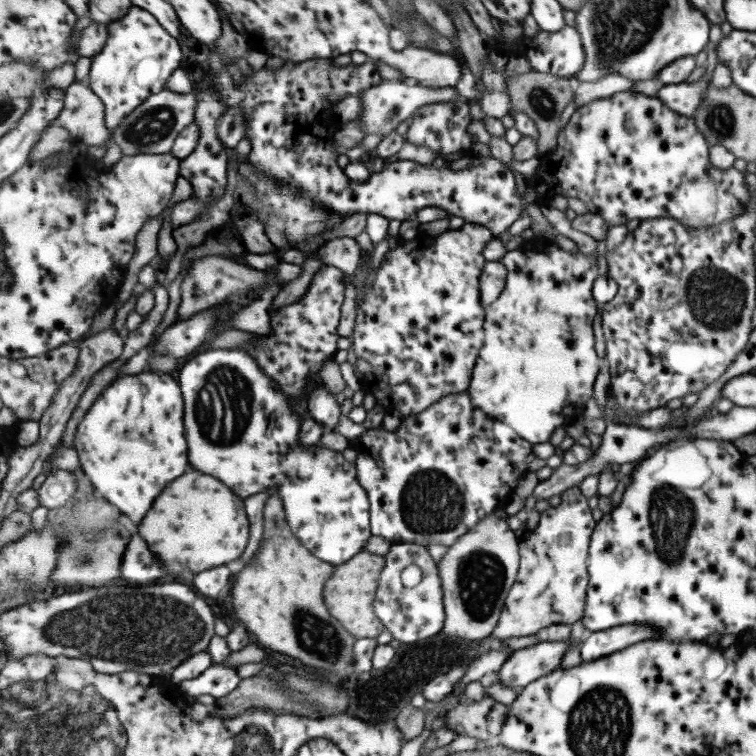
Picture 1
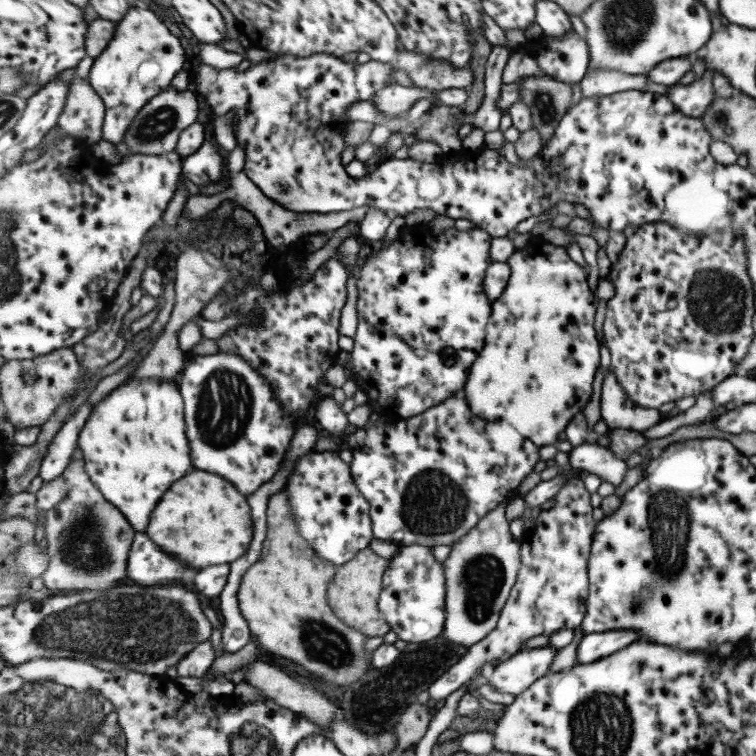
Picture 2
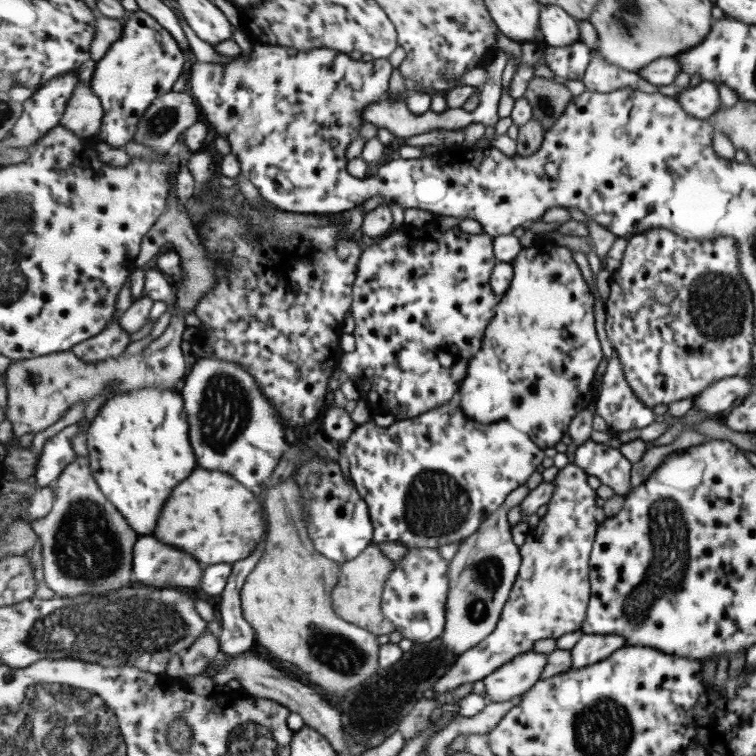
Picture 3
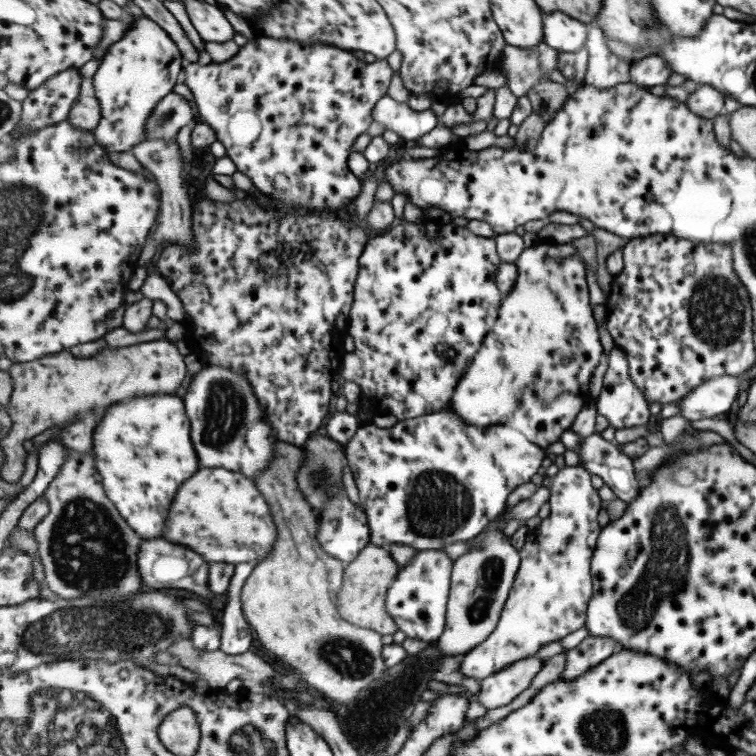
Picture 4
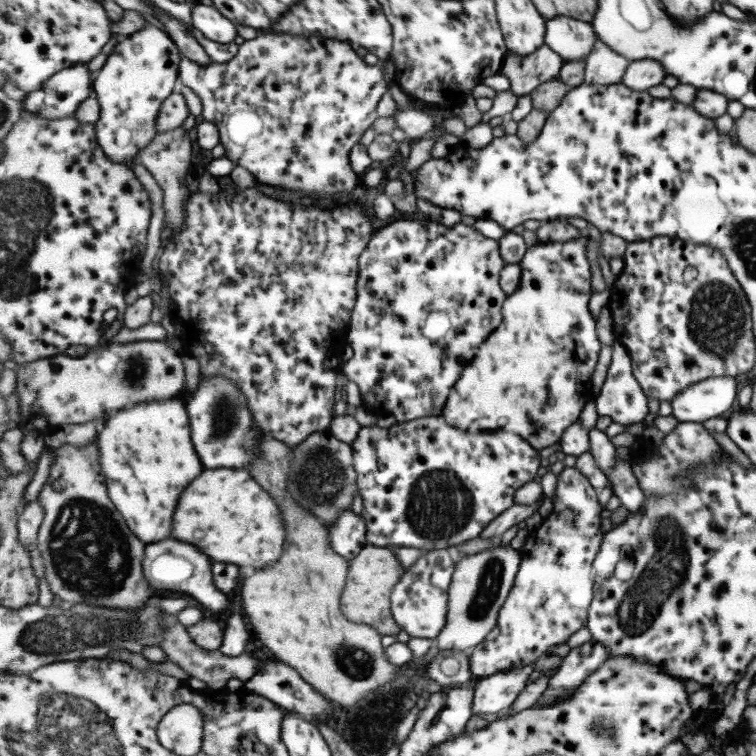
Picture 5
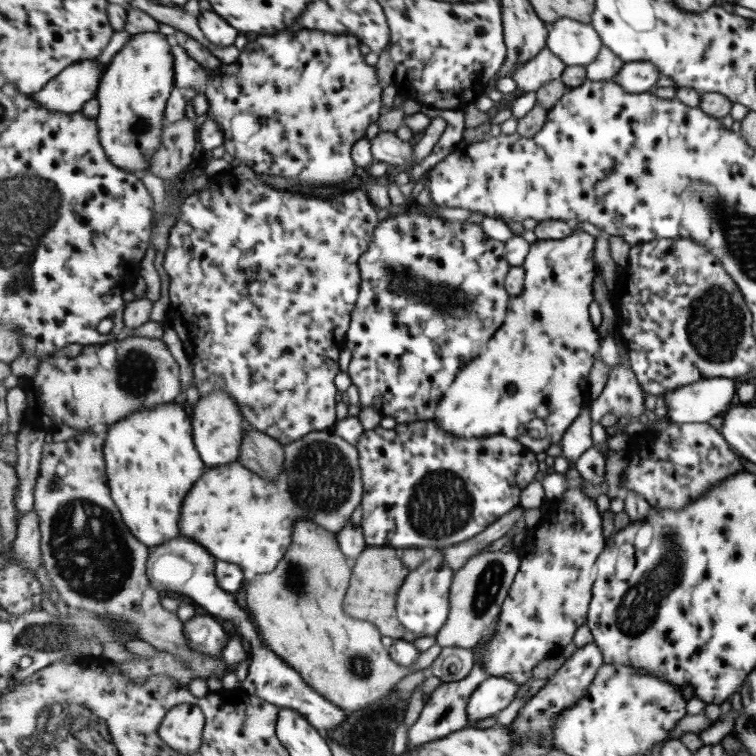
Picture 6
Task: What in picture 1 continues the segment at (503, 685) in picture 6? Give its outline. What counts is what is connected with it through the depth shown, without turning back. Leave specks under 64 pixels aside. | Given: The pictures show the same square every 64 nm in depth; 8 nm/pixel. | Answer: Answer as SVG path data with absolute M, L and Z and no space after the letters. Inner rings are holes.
M571 640L540 642L516 650L498 672L499 683L521 692L532 682L559 669L569 649Z

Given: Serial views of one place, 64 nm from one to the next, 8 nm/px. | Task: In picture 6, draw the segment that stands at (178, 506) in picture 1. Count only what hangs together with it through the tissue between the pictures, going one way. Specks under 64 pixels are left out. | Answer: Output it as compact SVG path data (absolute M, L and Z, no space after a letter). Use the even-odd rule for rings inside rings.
M335 430L313 431L307 434L307 436L287 444L285 452L284 469L282 470L281 476L278 476L279 480L277 480L277 484L263 480L260 474L255 474L252 470L249 470L247 466L243 466L243 463L237 461L229 463L229 466L213 468L213 470L209 470L209 474L205 472L205 478L201 478L201 482L197 482L197 486L193 486L193 494L189 494L189 498L185 498L185 518L181 518L181 534L193 538L193 540L199 542L199 544L203 544L215 558L225 560L225 562L235 562L235 564L239 564L247 582L263 574L269 574L277 568L277 564L283 560L283 556L285 556L285 552L287 552L287 548L289 548L289 544L292 544L292 536L295 532L295 520L309 518L310 521L315 521L319 526L330 530L337 536L341 530L347 526L349 518L351 518L353 512L355 512L355 508L359 505L361 506L364 500L364 475L361 472L358 448L356 445L341 438L341 435L337 434Z

